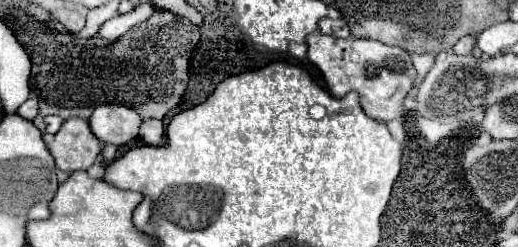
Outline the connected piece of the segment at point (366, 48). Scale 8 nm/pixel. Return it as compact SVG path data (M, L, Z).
M320 32L310 34L306 38L308 44L308 60L318 66L322 72L328 90L334 96L348 94L350 90L360 94L362 110L380 122L388 122L402 116L402 102L416 80L416 70L412 66L412 58L402 48L386 46L376 40L356 40L356 38L334 38L324 36Z

